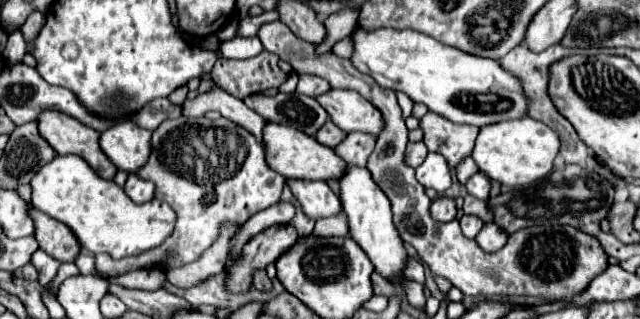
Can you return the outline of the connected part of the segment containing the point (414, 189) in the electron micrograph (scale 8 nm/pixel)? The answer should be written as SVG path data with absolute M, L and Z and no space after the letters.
M272 21L260 27L258 39L264 49L276 53L280 59L288 61L298 75L316 75L330 83L332 89L352 89L358 91L364 99L374 103L386 121L386 129L380 133L375 149L367 161L367 168L374 181L382 187L386 197L392 203L394 225L400 231L400 237L410 243L420 259L430 267L434 277L448 279L464 295L530 295L540 297L550 303L568 303L576 295L584 293L594 277L606 271L608 253L602 249L600 241L594 235L588 235L572 225L564 225L564 251L562 251L562 225L534 225L520 229L508 237L508 243L496 253L484 253L476 241L464 237L459 221L442 223L434 220L429 211L430 198L424 193L424 187L416 181L414 169L404 165L404 149L408 143L408 129L404 125L402 109L396 101L396 95L390 89L380 87L370 75L358 73L350 59L342 59L334 53L316 53L316 45L302 41L282 21Z

